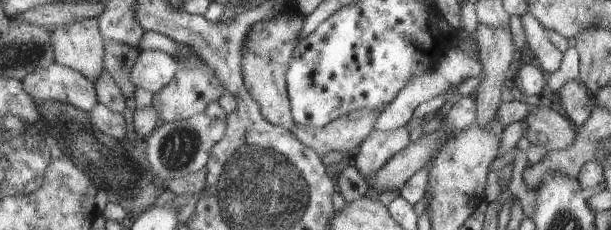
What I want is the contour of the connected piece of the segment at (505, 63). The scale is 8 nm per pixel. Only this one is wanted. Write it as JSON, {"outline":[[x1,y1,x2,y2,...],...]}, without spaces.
{"outline":[[479,23,474,34,476,34,475,38,478,43,479,61,483,65,482,81,475,92,477,100,474,124,486,128,486,124,490,124,497,116,497,108,502,102,500,98,502,86,506,84,506,72,508,72,512,61,518,58,519,53,516,51,509,28,496,28,496,26,486,26,486,24]]}

